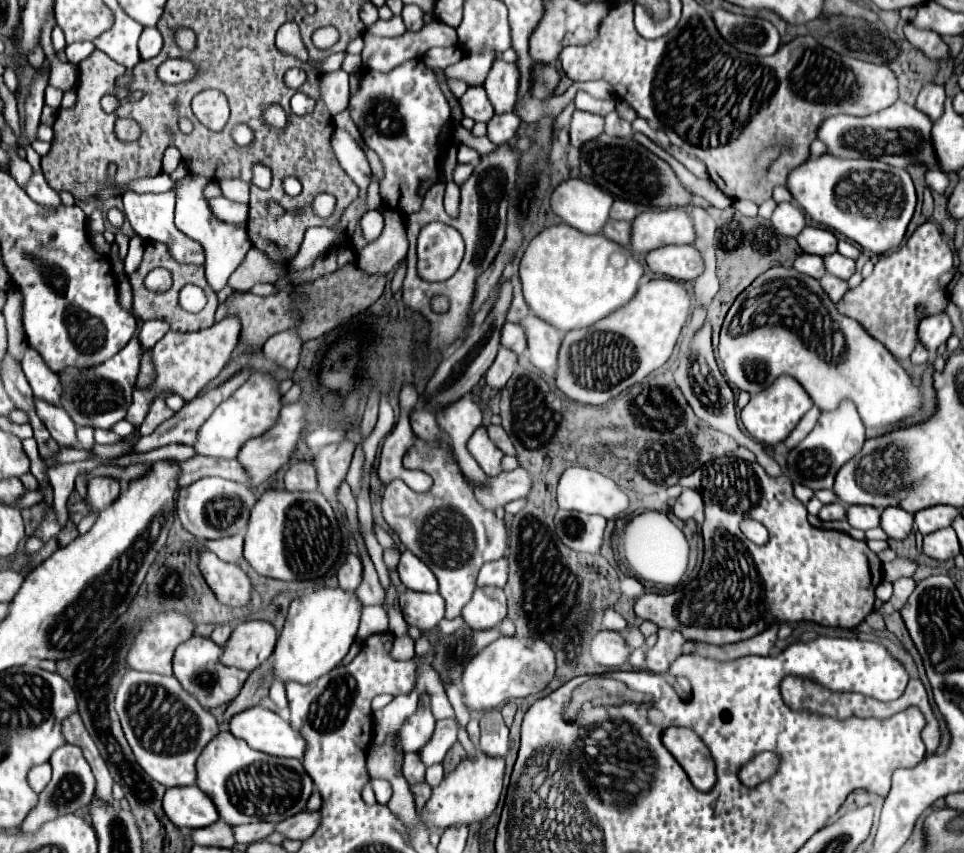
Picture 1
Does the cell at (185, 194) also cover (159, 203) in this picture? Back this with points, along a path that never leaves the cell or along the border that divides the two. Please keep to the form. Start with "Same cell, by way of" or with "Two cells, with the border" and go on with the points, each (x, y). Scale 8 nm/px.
Two cells, with the border (122, 197), (126, 192), (155, 194), (175, 189), (174, 224), (180, 232), (183, 232), (188, 238), (202, 245), (205, 254), (204, 266)

